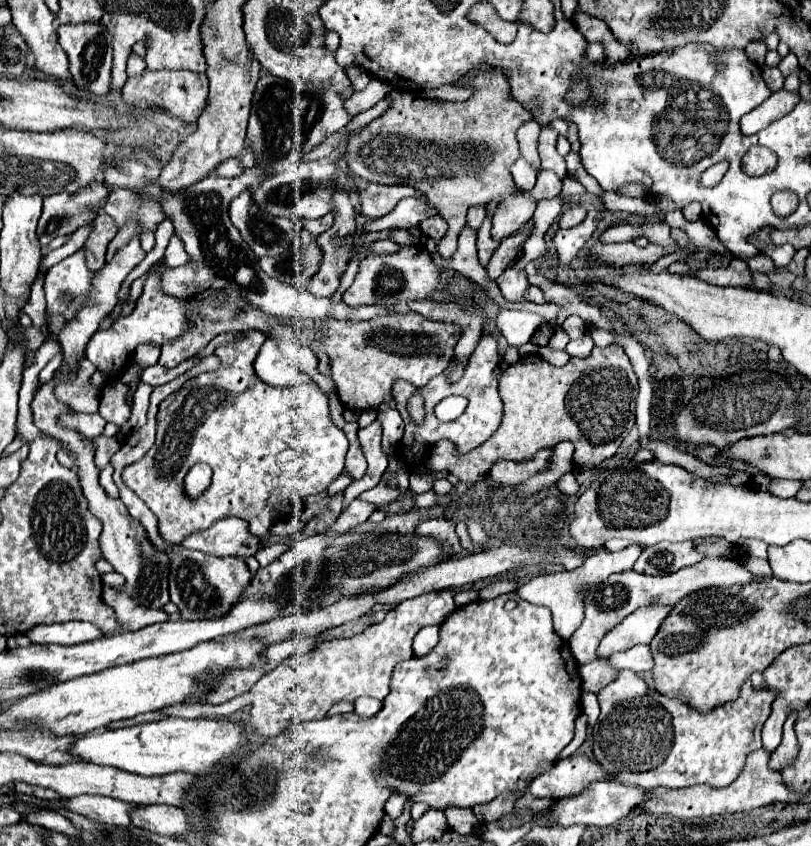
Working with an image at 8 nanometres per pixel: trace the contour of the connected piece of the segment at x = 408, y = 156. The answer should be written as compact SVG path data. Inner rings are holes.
M493 69L489 73L481 73L473 77L471 85L475 87L475 93L471 99L463 103L453 101L429 101L429 99L412 98L407 91L393 89L390 107L375 121L371 121L367 127L363 127L359 133L353 133L347 141L347 167L351 173L355 173L361 179L383 183L383 185L409 185L421 191L435 209L439 209L439 215L449 223L449 231L443 237L443 241L437 245L437 251L441 257L449 259L457 247L457 235L465 227L467 209L473 205L485 207L491 199L503 201L509 195L517 195L519 189L511 181L509 167L519 159L519 145L515 131L529 121L533 115L517 101L507 99L509 93L509 79L505 71Z

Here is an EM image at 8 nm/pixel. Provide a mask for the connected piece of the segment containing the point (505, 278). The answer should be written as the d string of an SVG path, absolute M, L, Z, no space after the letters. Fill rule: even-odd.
M509 263L503 273L497 277L497 285L505 299L509 301L525 301L523 293L529 287L527 275L517 267L517 263Z

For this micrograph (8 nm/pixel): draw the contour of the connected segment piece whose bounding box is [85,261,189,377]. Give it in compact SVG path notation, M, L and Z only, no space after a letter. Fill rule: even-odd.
M163 261L157 263L159 269L155 275L147 277L145 281L145 289L141 293L141 297L137 299L135 309L129 315L119 315L113 325L109 329L99 329L89 345L87 345L87 359L91 361L97 370L103 371L107 377L117 375L125 363L129 363L127 359L133 357L133 351L139 343L155 343L155 345L163 345L169 339L177 339L179 335L183 335L189 327L189 319L187 319L187 305L189 301L179 301L173 297L167 297L159 283L161 283L161 273L165 271Z

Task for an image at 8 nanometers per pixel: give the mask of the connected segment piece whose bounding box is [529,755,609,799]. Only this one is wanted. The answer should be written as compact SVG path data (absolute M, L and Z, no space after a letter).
M571 755L557 761L549 773L537 777L529 791L535 797L561 799L567 795L579 795L579 791L585 791L593 781L603 779L609 779L609 775L597 761L591 761L587 755Z

